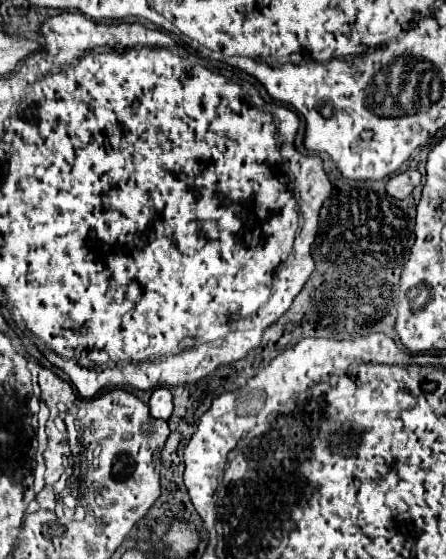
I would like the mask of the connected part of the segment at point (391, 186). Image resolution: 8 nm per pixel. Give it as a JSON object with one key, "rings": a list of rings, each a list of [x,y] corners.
{"rings":[[[403,171],[387,181],[387,193],[391,193],[391,197],[397,199],[407,199],[411,191],[419,185],[419,181],[421,181],[419,171]]]}

